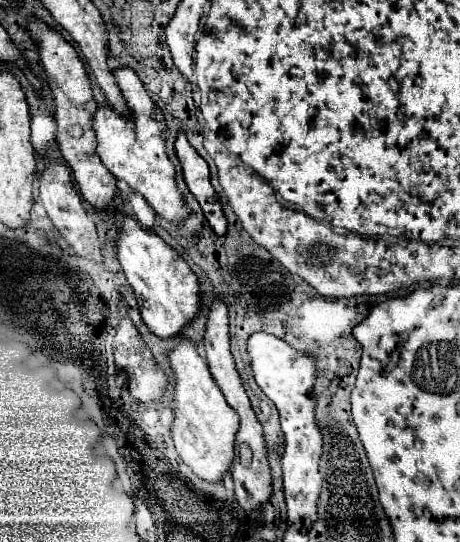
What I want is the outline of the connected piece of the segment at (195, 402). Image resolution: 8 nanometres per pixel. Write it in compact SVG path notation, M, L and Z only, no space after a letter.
M181 341L177 349L169 353L171 369L175 373L175 399L173 399L173 411L175 411L175 421L173 421L173 441L175 449L185 465L191 467L191 471L201 477L203 481L209 483L219 483L223 481L225 475L231 475L231 463L235 457L235 433L239 431L239 415L227 405L221 389L217 387L215 379L209 373L207 363L199 355L197 347L191 345L189 341Z

